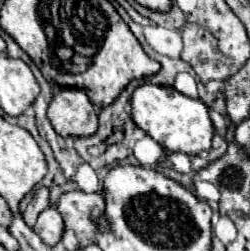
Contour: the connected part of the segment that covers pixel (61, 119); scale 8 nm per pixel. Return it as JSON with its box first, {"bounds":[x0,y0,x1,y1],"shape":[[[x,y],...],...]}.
{"bounds":[49,88,97,136],"shape":[[[61,88],[53,94],[49,104],[49,120],[57,134],[65,136],[91,136],[97,132],[97,112],[87,98],[85,90]]]}

